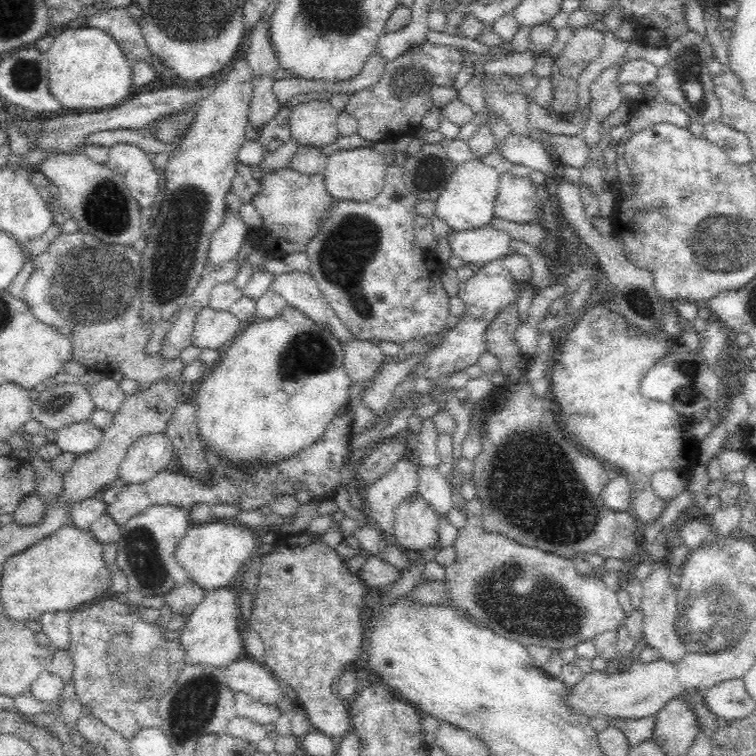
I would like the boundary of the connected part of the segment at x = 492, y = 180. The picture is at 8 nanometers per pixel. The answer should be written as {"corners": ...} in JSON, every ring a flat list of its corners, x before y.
{"corners":[[480,161,457,165,444,192,435,200,435,214,448,225,449,231,462,232,487,227,495,216,499,176,492,167]]}

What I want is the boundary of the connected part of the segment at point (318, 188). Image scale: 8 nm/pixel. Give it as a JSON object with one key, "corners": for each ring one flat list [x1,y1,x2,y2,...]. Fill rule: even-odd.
{"corners":[[290,168,280,169,268,175,260,186,260,192,252,199,255,210,260,216,260,228,251,228,247,234,247,241,258,250,264,251,267,260,271,258,284,259,294,253,307,253,309,242,319,233,329,212,336,201,328,192,324,184,324,175,306,176]]}

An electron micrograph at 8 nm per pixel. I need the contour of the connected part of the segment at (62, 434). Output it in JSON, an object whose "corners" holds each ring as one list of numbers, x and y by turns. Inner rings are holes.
{"corners":[[86,422,69,424,57,431,55,443,60,452,76,456,96,450,102,440,102,430]]}

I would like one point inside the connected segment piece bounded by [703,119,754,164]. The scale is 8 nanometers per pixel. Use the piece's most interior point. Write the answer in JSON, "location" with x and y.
{"location":[735,143]}

